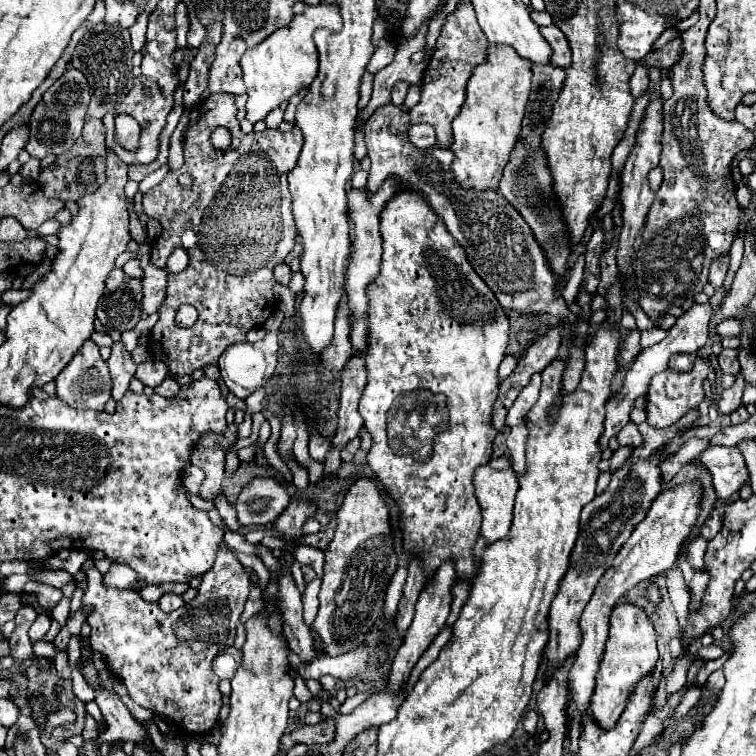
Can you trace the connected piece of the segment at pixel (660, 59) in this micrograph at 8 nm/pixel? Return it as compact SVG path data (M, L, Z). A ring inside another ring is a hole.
M681 38L669 42L667 46L663 46L661 50L653 50L647 56L643 56L643 60L637 60L637 66L645 66L645 68L671 68L681 56Z

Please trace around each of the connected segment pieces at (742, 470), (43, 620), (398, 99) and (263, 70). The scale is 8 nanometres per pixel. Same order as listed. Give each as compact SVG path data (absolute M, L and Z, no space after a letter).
M737 446L707 448L705 452L701 452L699 458L693 460L693 464L703 466L711 474L715 494L721 500L731 498L749 480L745 460Z
M41 614L41 616L39 616L39 622L33 622L33 626L31 626L31 630L29 630L29 636L31 636L31 640L41 640L41 638L47 634L47 630L49 630L49 624L51 624L49 616Z
M399 81L397 82L391 91L391 102L392 104L402 107L406 95L408 93L410 84L407 82Z
M307 6L303 14L295 14L293 20L275 30L269 38L265 38L261 44L249 48L243 58L241 58L241 68L243 68L243 80L247 86L247 120L249 122L259 122L265 120L265 116L279 108L281 102L289 100L295 96L299 90L309 88L311 82L317 76L317 46L313 42L313 32L317 28L329 28L329 30L339 30L341 28L341 14L337 6Z

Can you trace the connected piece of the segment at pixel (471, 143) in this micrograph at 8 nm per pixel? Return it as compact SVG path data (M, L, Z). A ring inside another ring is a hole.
M499 44L499 48L487 48L483 64L475 66L467 82L467 98L461 112L453 120L453 144L451 152L455 160L451 170L455 180L463 188L497 190L503 168L509 162L509 152L521 132L521 120L531 90L531 62L521 58L511 46Z

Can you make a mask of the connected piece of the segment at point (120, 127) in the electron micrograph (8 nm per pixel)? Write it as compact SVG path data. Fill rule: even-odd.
M117 116L115 118L115 138L123 148L129 148L131 152L135 152L135 148L139 146L139 124L135 118L131 116Z

